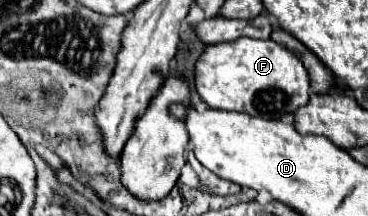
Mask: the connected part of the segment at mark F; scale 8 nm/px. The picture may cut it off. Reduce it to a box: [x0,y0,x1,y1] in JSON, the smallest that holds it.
[194,39,310,119]

